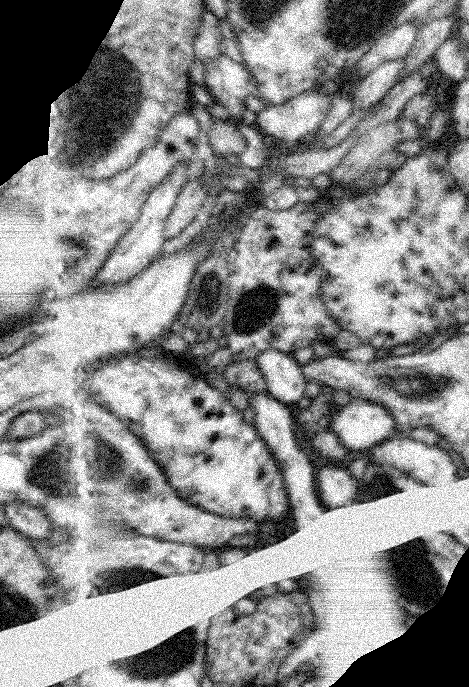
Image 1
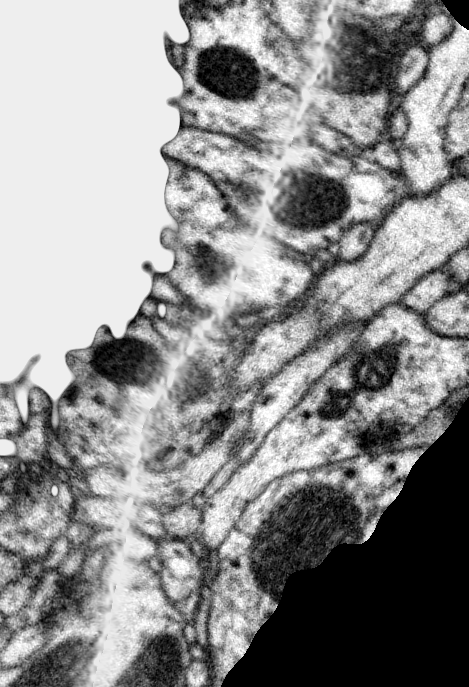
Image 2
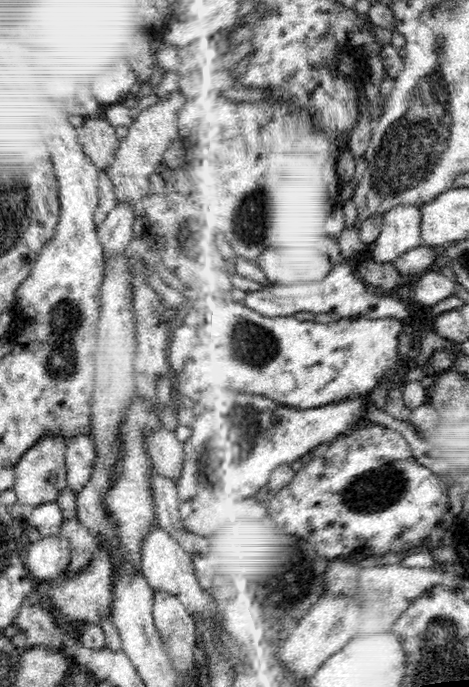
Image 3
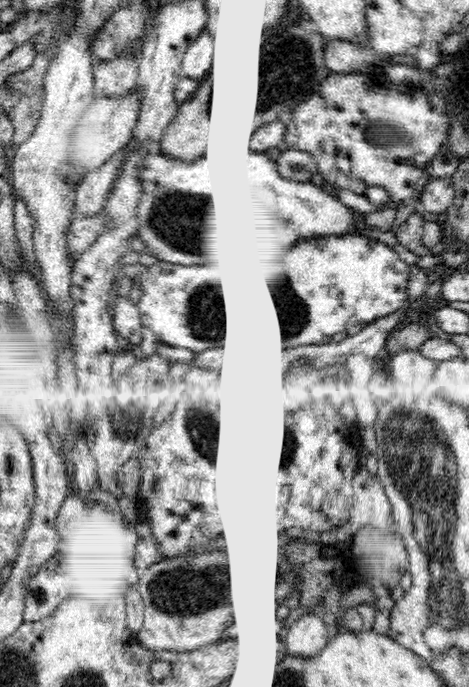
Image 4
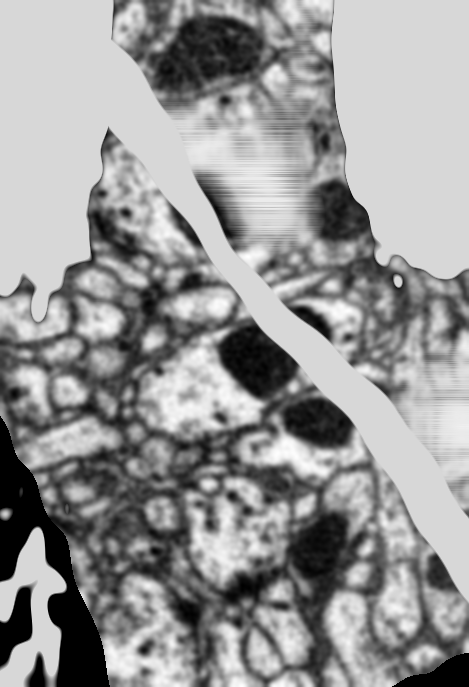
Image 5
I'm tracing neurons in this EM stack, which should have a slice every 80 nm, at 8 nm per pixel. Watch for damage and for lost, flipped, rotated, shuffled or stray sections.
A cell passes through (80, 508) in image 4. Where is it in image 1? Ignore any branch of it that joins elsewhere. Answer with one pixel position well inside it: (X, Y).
(225, 137)

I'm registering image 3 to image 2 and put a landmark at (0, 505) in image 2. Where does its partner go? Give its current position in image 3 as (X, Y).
(232, 10)

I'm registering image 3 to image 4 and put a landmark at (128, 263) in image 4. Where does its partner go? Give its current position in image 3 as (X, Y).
(181, 402)

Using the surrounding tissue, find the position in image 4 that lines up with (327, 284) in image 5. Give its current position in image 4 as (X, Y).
(160, 350)

